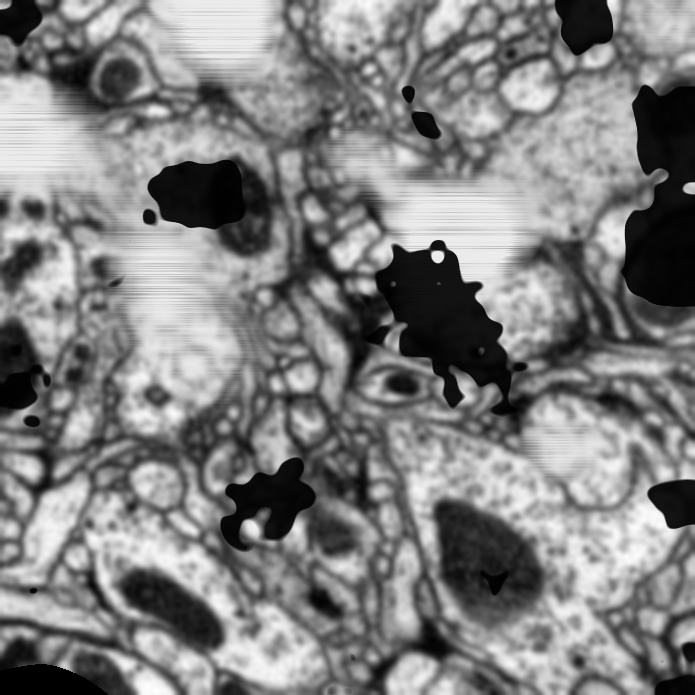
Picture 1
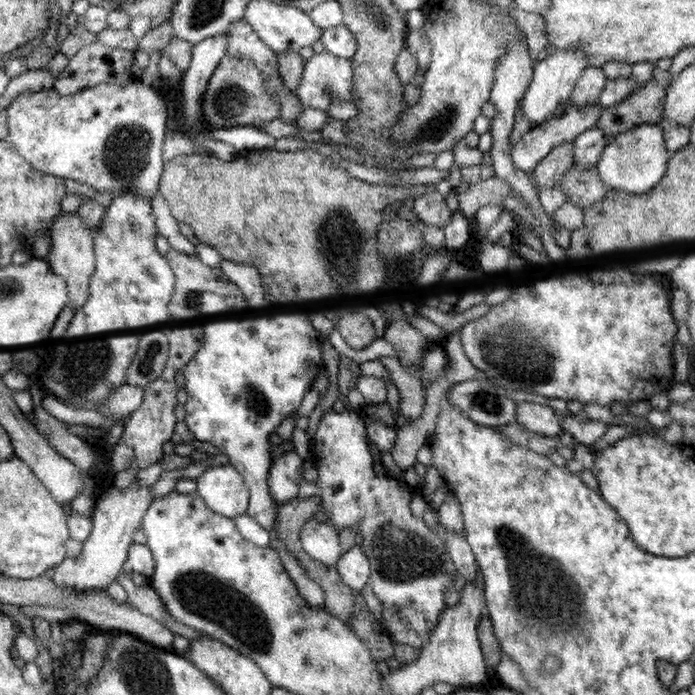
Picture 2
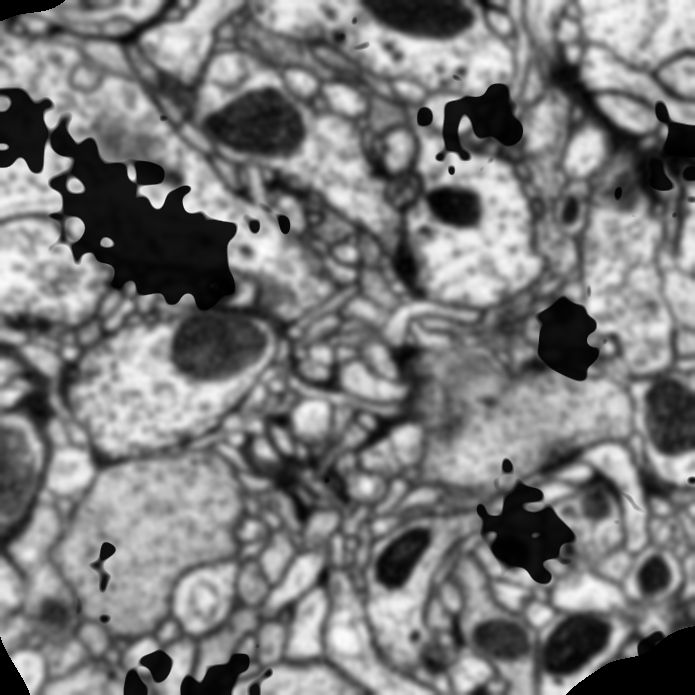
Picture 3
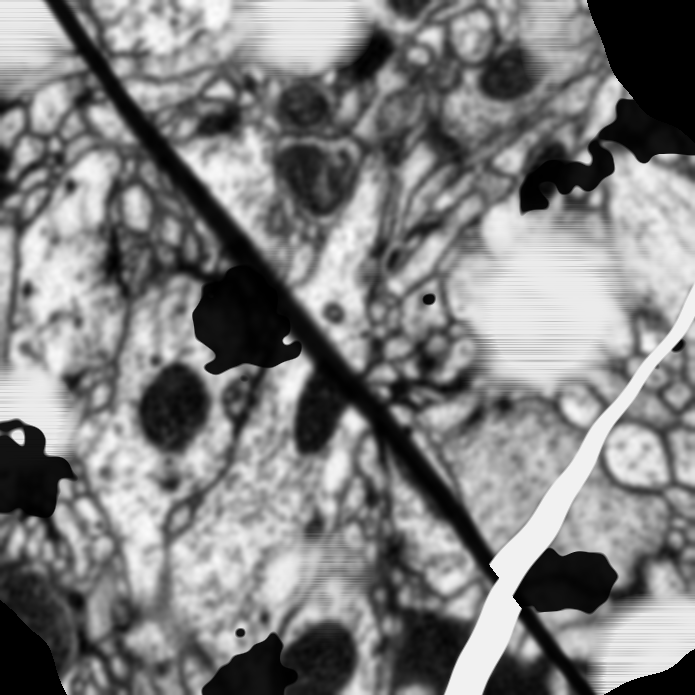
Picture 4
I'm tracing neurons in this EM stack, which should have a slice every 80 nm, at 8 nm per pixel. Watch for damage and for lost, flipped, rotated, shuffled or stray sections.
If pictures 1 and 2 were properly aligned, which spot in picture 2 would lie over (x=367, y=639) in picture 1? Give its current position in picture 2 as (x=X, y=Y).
(x=421, y=667)

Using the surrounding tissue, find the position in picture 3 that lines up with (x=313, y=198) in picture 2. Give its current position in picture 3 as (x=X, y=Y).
(x=487, y=448)

